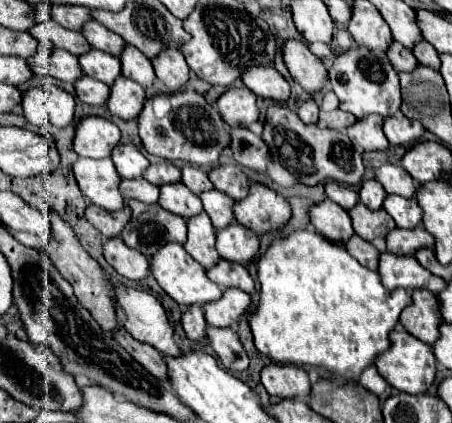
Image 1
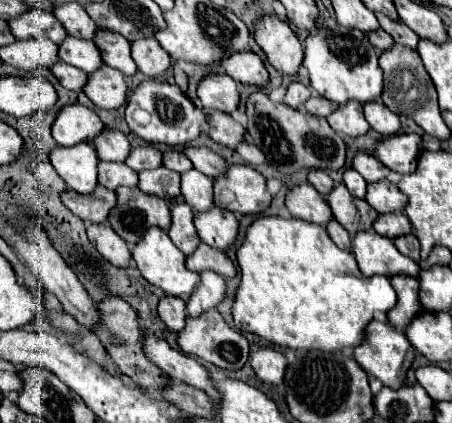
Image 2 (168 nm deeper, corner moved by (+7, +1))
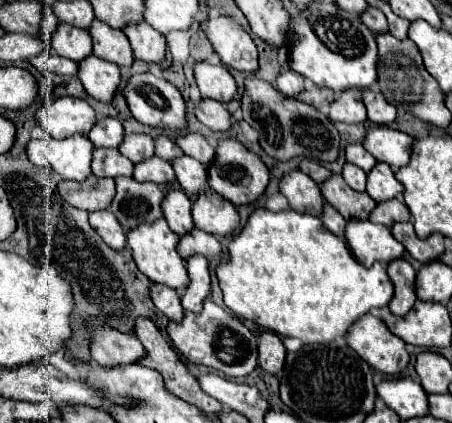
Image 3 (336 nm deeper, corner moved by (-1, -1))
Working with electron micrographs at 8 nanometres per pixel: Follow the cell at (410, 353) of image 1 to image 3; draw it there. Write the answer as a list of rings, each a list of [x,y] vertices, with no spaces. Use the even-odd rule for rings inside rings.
[[[372,314],[356,320],[356,324],[348,330],[346,342],[362,360],[384,374],[402,372],[410,360],[404,342]]]

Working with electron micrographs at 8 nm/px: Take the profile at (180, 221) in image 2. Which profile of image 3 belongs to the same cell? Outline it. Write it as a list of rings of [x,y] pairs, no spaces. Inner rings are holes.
[[[170,188],[162,200],[162,212],[168,222],[168,226],[178,234],[188,234],[194,224],[192,224],[192,200],[184,190]]]

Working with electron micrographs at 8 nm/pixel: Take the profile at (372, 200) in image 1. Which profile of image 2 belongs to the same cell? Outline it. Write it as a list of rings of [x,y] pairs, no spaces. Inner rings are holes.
[[[346,170],[346,172],[344,172],[344,184],[346,184],[346,188],[348,188],[356,198],[364,198],[368,182],[366,182],[356,170]]]

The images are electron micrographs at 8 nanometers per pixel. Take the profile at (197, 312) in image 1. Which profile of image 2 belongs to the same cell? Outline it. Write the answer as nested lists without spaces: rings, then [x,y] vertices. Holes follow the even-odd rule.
[[[164,296],[158,304],[158,316],[170,330],[180,332],[186,326],[186,302],[176,296]]]

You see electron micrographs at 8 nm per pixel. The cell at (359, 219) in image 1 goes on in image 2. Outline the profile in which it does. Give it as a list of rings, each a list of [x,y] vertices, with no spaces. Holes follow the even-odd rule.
[[[336,184],[336,188],[328,194],[328,204],[332,208],[334,220],[338,220],[350,234],[372,230],[372,224],[380,216],[366,200],[354,198],[344,184]]]

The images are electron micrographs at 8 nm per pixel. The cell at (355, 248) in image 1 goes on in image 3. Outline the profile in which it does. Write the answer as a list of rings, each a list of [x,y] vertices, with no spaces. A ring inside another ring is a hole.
[[[324,202],[324,210],[322,210],[322,222],[324,226],[334,232],[336,236],[344,238],[344,226],[346,226],[346,220],[340,216],[340,212],[336,208],[332,208],[328,202]]]

